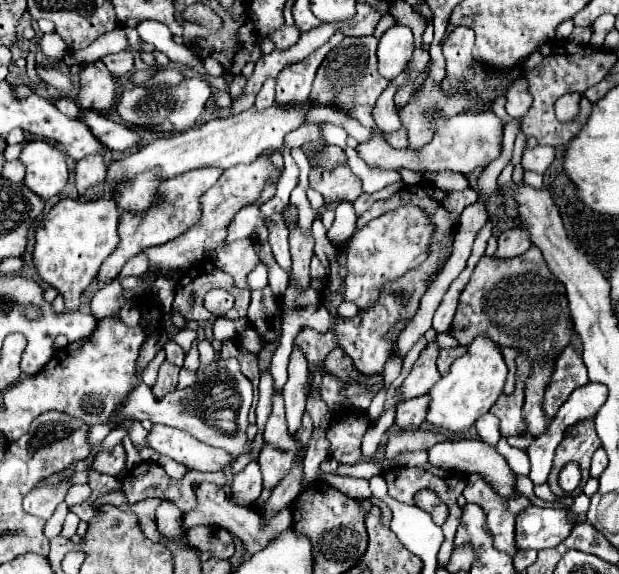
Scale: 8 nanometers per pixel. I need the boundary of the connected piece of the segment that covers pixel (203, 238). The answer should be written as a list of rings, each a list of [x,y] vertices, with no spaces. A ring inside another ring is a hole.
[[[258,157],[250,165],[238,165],[238,167],[226,169],[220,175],[218,183],[206,195],[202,195],[202,219],[196,223],[196,227],[190,227],[190,231],[182,233],[178,239],[172,239],[170,243],[144,249],[144,253],[150,259],[150,265],[160,265],[162,271],[168,271],[168,269],[184,269],[186,271],[186,269],[198,265],[204,259],[206,251],[220,251],[224,247],[226,227],[232,221],[232,217],[242,207],[246,207],[254,199],[258,199],[260,191],[264,189],[266,179],[278,179],[278,177],[280,177],[280,171],[276,171],[270,165],[268,157]]]

